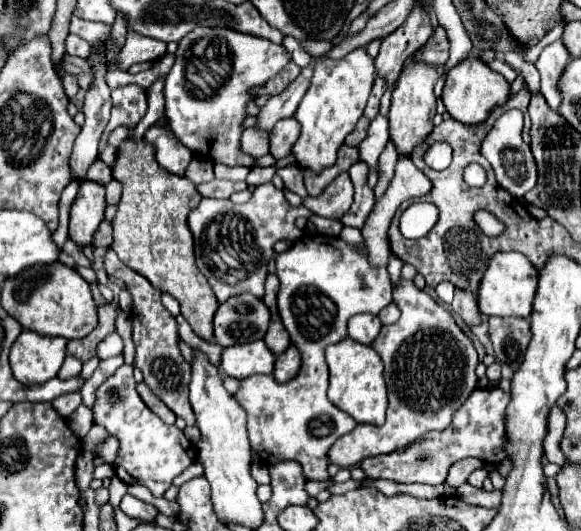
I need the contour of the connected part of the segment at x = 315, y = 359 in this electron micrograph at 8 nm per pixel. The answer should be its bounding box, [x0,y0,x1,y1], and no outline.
[234,234,392,482]

